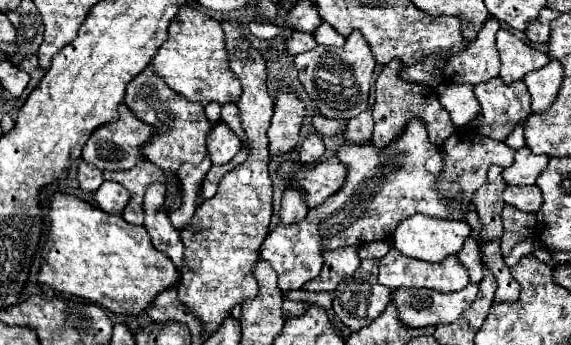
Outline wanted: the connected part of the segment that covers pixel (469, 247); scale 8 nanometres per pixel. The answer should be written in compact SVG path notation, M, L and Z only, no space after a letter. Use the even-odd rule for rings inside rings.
M469 236L465 240L465 246L463 250L457 254L457 258L461 260L461 264L465 264L465 268L469 270L469 280L471 284L479 284L483 274L481 274L481 268L483 268L483 262L481 262L481 252L479 252L479 244Z

